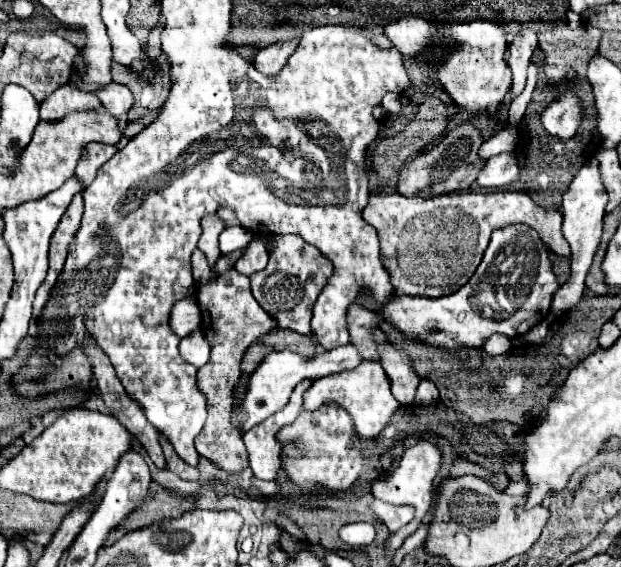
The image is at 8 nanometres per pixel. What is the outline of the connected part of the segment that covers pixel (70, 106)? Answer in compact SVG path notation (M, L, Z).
M74 85L62 87L60 91L54 91L42 105L40 105L40 121L58 121L70 113L76 111L88 111L88 109L102 109L100 99L94 93L84 93Z

